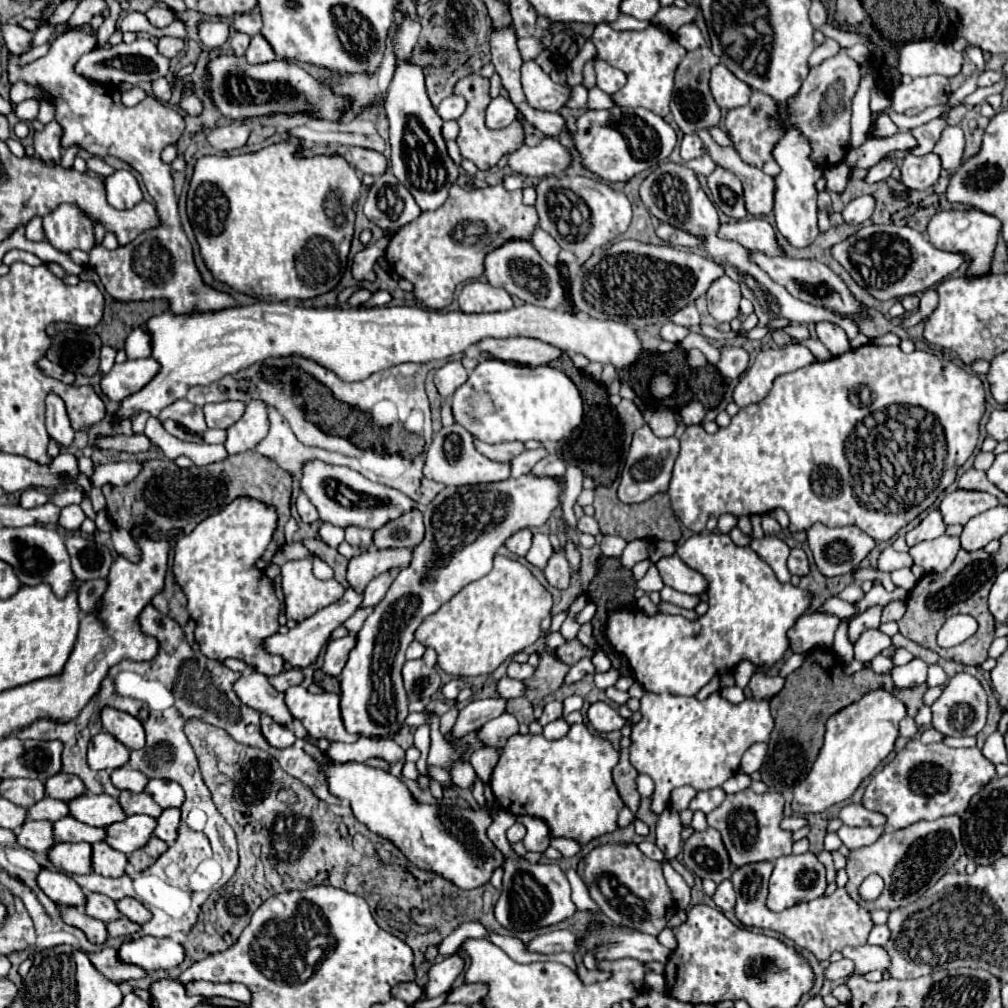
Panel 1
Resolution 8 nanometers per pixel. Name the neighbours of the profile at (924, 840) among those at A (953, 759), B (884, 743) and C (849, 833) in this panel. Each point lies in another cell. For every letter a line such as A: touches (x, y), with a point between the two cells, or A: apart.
A: touches (922, 820)
B: apart
C: touches (869, 844)

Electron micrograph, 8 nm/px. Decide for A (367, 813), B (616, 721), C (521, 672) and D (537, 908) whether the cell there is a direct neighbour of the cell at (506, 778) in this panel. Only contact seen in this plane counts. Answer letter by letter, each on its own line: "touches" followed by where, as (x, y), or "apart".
A: touches (494, 795)
B: touches (593, 731)
C: apart
D: touches (509, 812)

